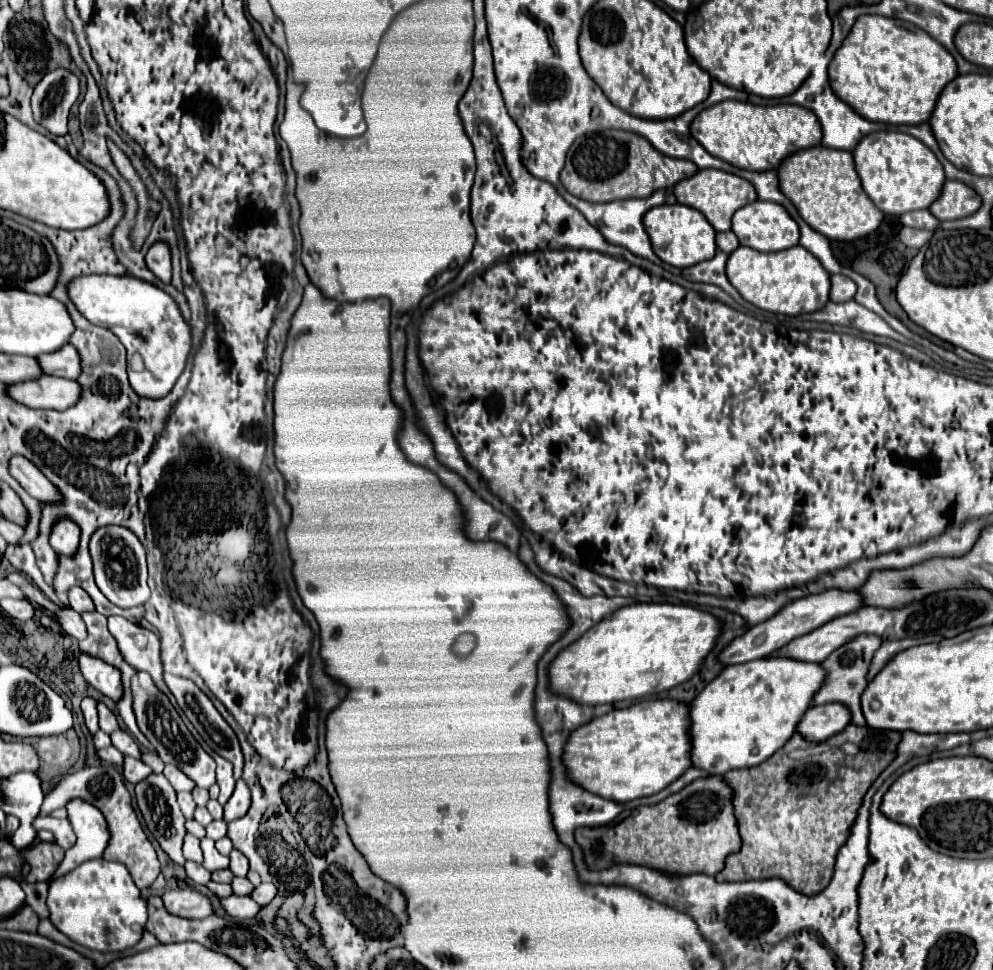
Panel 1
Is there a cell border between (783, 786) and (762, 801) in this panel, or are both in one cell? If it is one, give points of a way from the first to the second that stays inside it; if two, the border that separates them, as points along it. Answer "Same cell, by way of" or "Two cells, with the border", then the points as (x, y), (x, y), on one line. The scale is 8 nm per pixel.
Same cell, by way of (773, 795)

